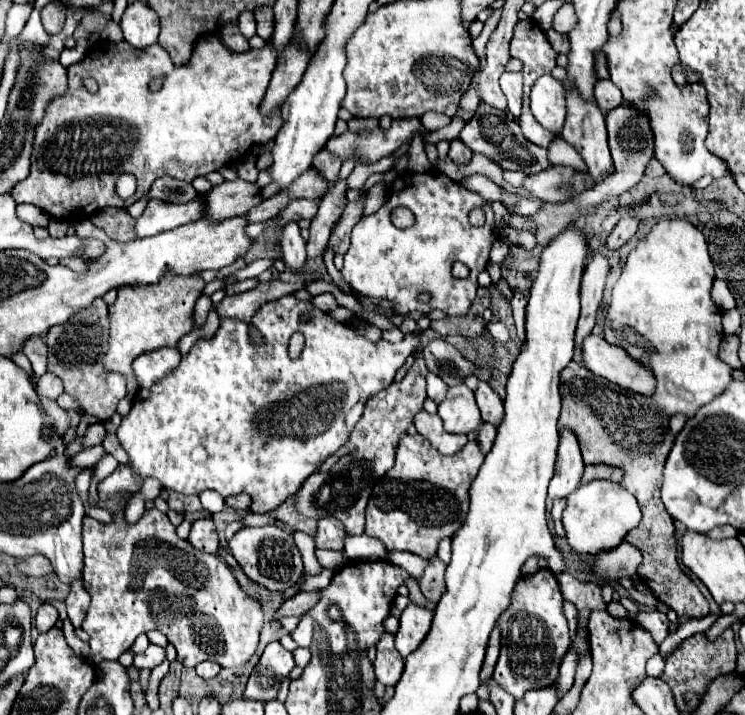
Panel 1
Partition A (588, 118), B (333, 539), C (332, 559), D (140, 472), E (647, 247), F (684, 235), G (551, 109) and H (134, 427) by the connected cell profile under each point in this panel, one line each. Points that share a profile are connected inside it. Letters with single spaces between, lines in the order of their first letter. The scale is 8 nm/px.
A
B
C
D H
E F
G

